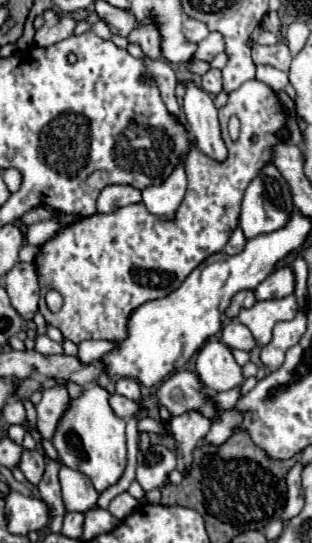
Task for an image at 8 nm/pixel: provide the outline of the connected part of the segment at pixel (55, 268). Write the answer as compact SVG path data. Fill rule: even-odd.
M249 80L237 90L229 94L229 102L219 108L219 126L221 136L227 146L227 158L217 162L193 144L185 158L185 170L191 172L191 188L187 190L181 206L175 212L173 220L161 220L159 216L151 214L145 204L129 204L111 214L93 214L81 220L71 222L61 232L57 232L49 242L41 246L39 258L35 258L35 266L39 272L39 286L41 286L41 300L39 312L43 314L45 322L59 328L65 338L79 344L83 340L123 340L127 336L127 318L135 306L143 302L163 298L177 290L181 282L209 256L221 252L227 244L231 232L239 226L239 212L243 192L249 182L261 172L261 168L273 160L273 148L281 144L287 136L287 112L279 102L277 94L259 80ZM231 116L241 116L241 136L239 140L231 140L227 132L227 120ZM257 136L257 142L251 140ZM47 290L57 290L63 296L63 308L59 312L51 312L45 304Z

